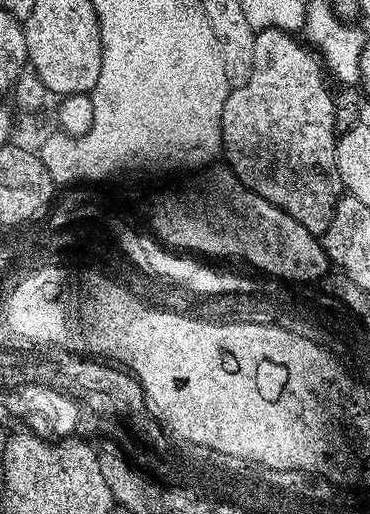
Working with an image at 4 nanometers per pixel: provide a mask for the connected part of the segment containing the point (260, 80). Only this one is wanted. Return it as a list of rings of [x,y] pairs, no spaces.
[[[276,28],[255,33],[252,76],[248,76],[248,84],[233,87],[224,104],[222,149],[224,158],[234,169],[231,170],[233,177],[247,190],[259,194],[292,216],[292,220],[304,224],[308,232],[321,236],[328,224],[332,224],[332,212],[344,193],[340,172],[336,168],[334,94],[326,87],[327,75],[315,51],[296,39],[293,33]]]

